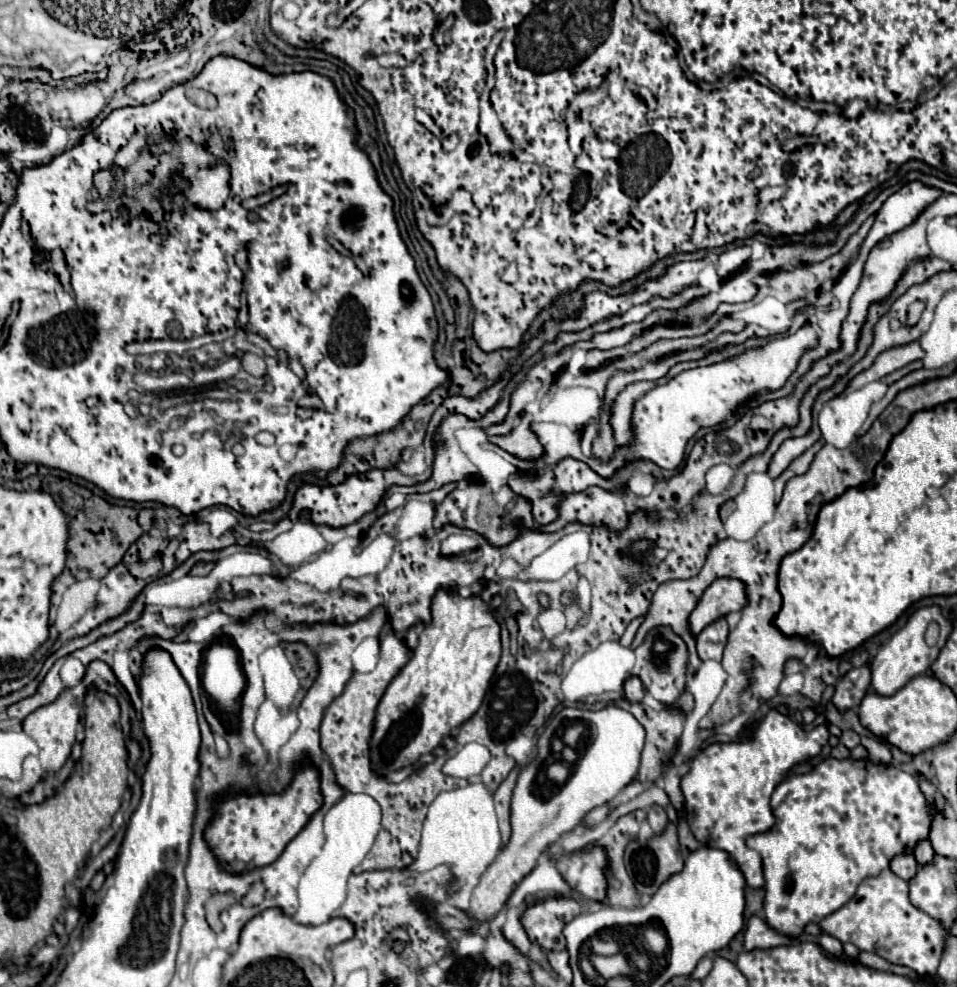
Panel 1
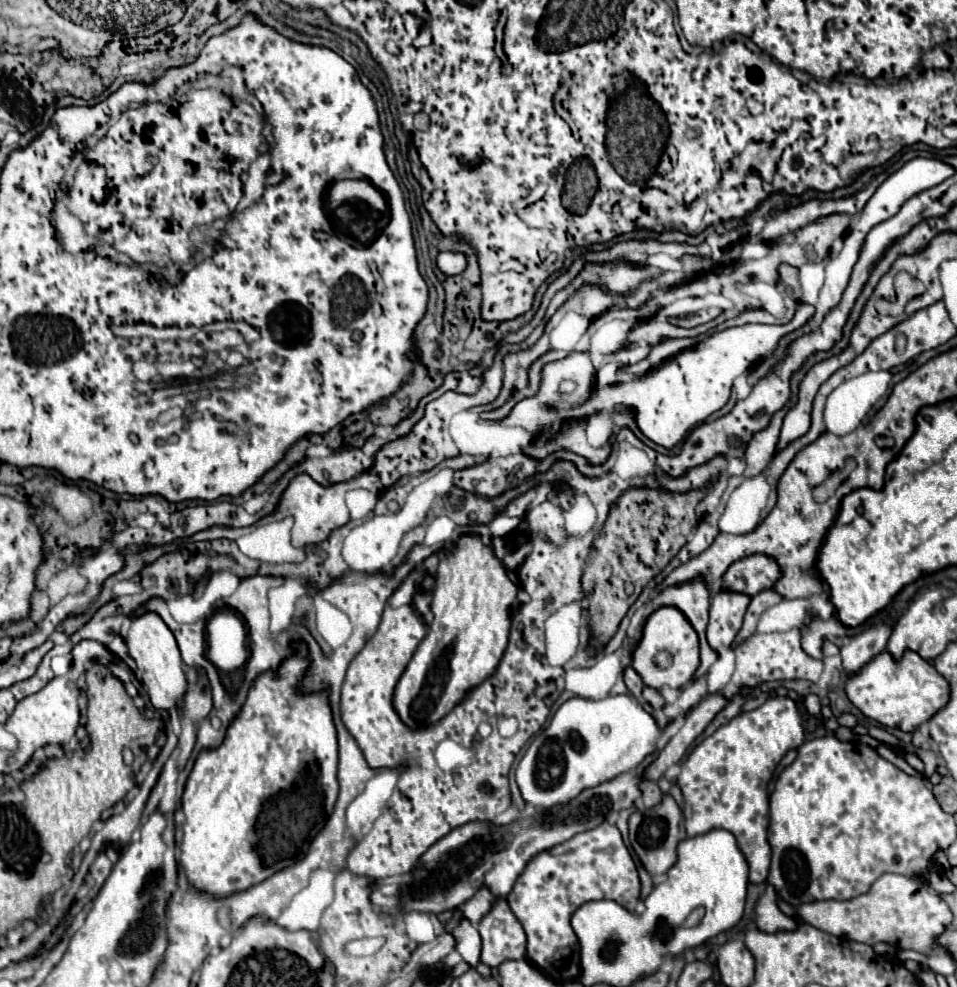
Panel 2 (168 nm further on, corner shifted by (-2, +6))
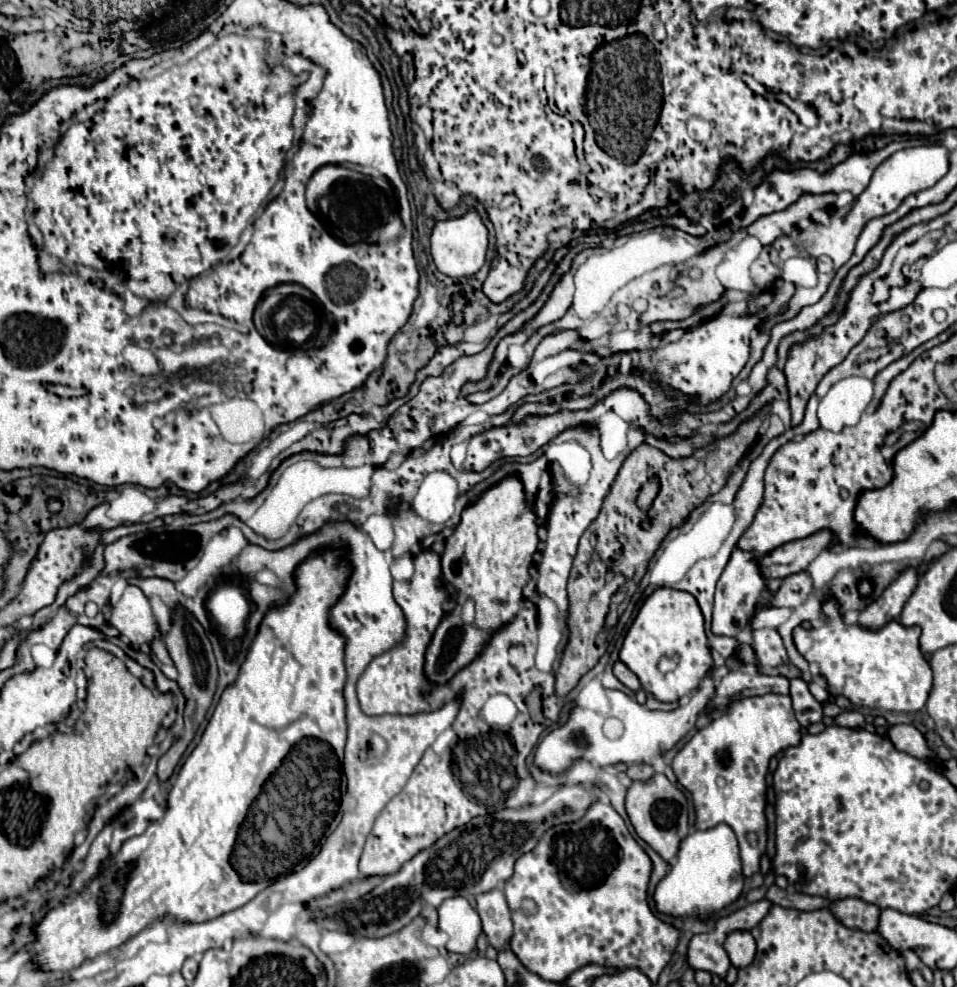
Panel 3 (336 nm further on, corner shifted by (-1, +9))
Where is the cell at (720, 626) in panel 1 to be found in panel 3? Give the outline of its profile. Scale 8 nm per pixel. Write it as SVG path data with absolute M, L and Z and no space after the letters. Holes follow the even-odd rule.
M733 548L733 554L717 582L717 592L715 592L715 606L713 606L713 622L711 622L711 630L713 634L723 634L723 636L737 636L739 632L743 632L755 612L755 604L759 600L759 596L765 590L765 578L761 574L761 564L757 560L757 552L751 550L741 550L741 548Z

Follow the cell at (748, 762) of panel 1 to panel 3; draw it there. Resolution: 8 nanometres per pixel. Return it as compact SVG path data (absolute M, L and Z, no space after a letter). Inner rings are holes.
M781 694L749 696L731 702L725 712L699 730L673 758L677 782L693 794L697 828L707 830L717 824L729 824L741 848L743 874L759 872L759 858L767 844L765 822L765 776L771 758L783 748L797 746L801 726L793 714L791 698ZM753 834L753 840L749 838Z

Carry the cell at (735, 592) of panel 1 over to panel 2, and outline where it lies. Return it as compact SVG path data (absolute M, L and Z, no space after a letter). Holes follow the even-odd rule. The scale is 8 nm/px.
M750 555L748 559L740 559L728 567L722 575L722 591L734 591L742 595L756 595L760 591L772 589L772 583L780 577L780 571L772 559L764 559L764 555Z

